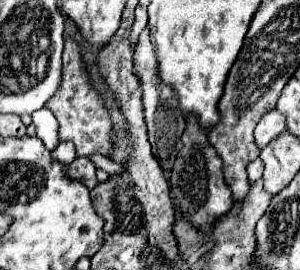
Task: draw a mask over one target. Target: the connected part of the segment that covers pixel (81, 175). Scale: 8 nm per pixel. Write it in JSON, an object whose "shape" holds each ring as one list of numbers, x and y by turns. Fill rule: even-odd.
{"shape":[[76,157,70,165,66,165,66,169,68,169,66,173,68,173,70,179,82,181,88,189,92,189,92,187,98,183,98,179,96,179,96,175,94,175,96,167,92,165,92,161,90,161,88,157]]}

